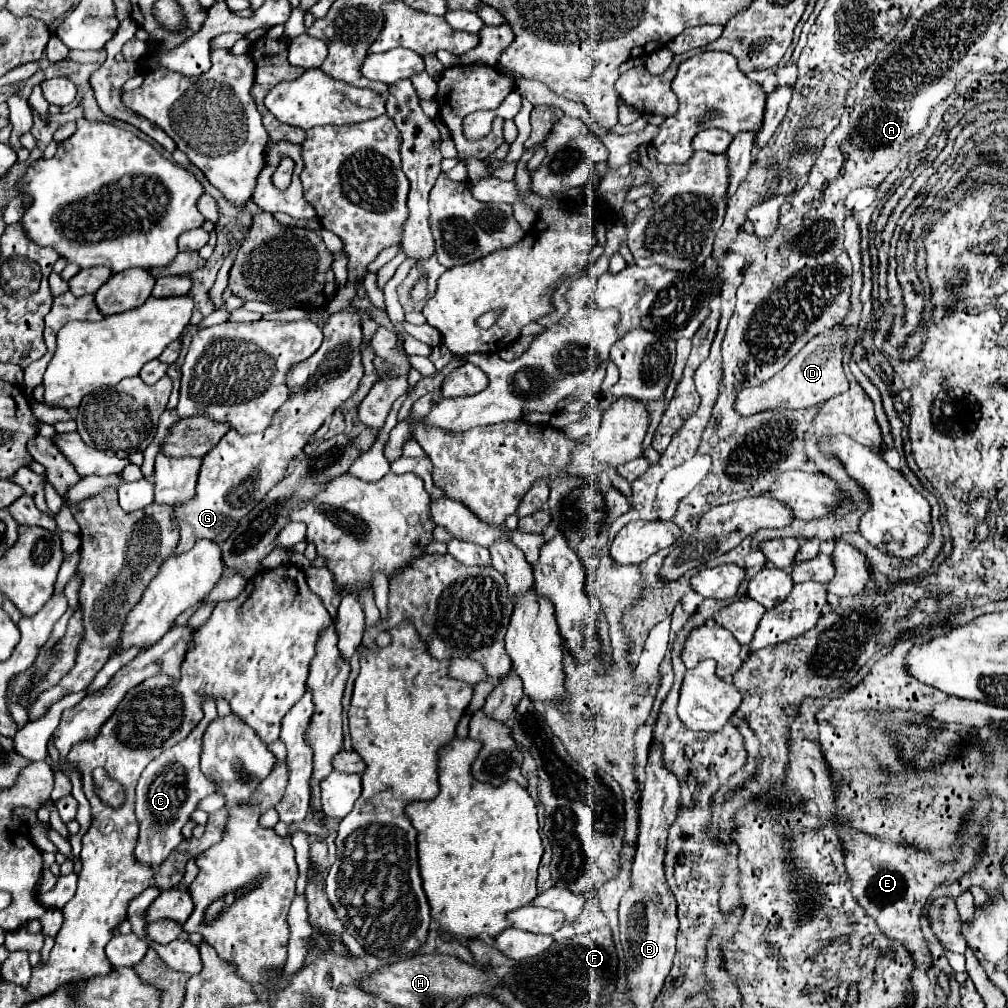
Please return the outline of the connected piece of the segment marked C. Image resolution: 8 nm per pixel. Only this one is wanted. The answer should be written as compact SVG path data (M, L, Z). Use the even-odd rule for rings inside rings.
M205 699L203 703L203 719L193 727L193 731L173 745L171 749L163 751L157 759L153 759L139 783L137 783L137 793L135 793L135 815L139 823L139 837L137 837L137 847L135 847L135 859L139 863L149 863L149 867L159 867L165 857L181 843L181 827L191 819L191 813L197 809L199 801L205 799L207 795L217 793L217 785L203 775L199 769L199 759L201 759L201 743L205 729L209 723L217 717L215 701Z

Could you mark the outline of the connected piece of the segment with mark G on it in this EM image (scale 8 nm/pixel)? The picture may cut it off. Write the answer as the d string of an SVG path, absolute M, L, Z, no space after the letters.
M335 313L323 325L323 345L315 355L291 367L287 375L289 399L277 409L269 429L261 433L241 435L229 431L203 457L199 469L197 495L185 505L175 507L175 517L181 529L177 553L187 551L197 539L223 543L245 517L283 477L293 459L309 443L311 435L339 409L359 385L363 377L361 365L361 317L357 313Z

